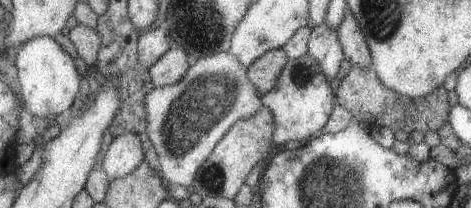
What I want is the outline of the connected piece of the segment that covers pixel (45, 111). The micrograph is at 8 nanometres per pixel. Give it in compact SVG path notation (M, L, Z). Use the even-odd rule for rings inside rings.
M40 35L23 42L16 48L16 68L20 86L22 88L22 102L34 116L41 116L54 120L72 108L76 98L80 97L82 74L74 58L56 42L53 36Z

